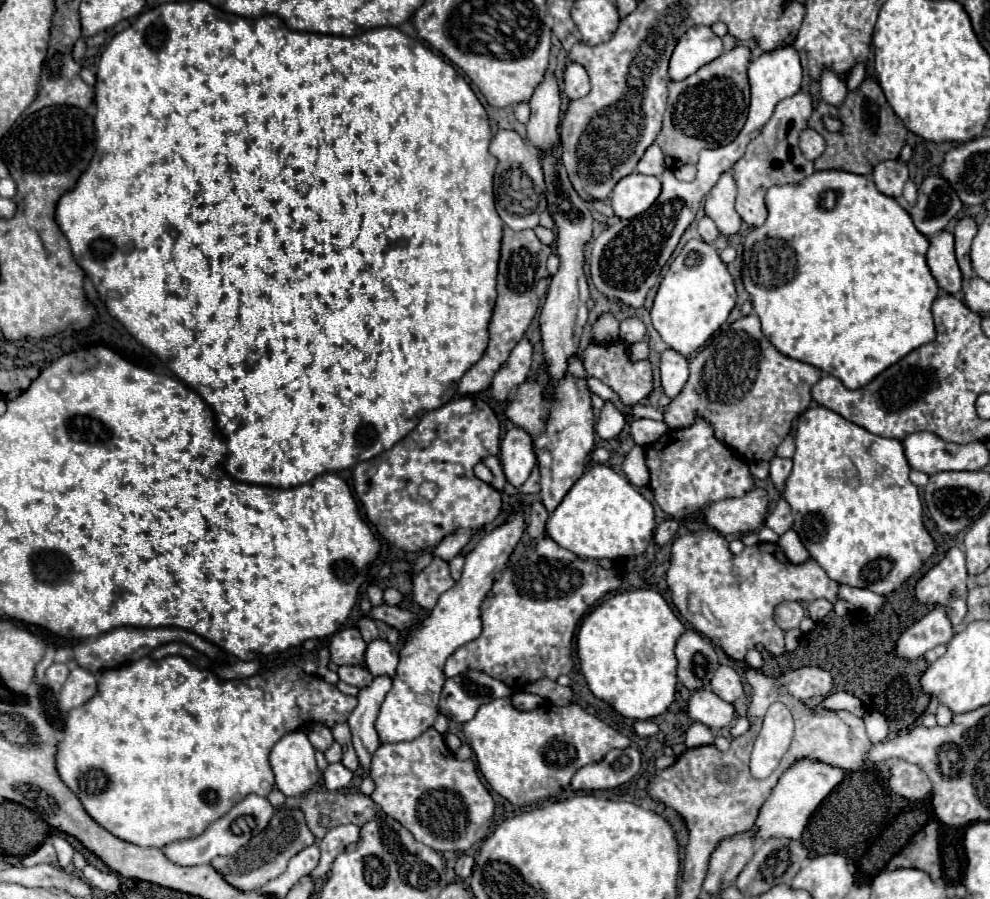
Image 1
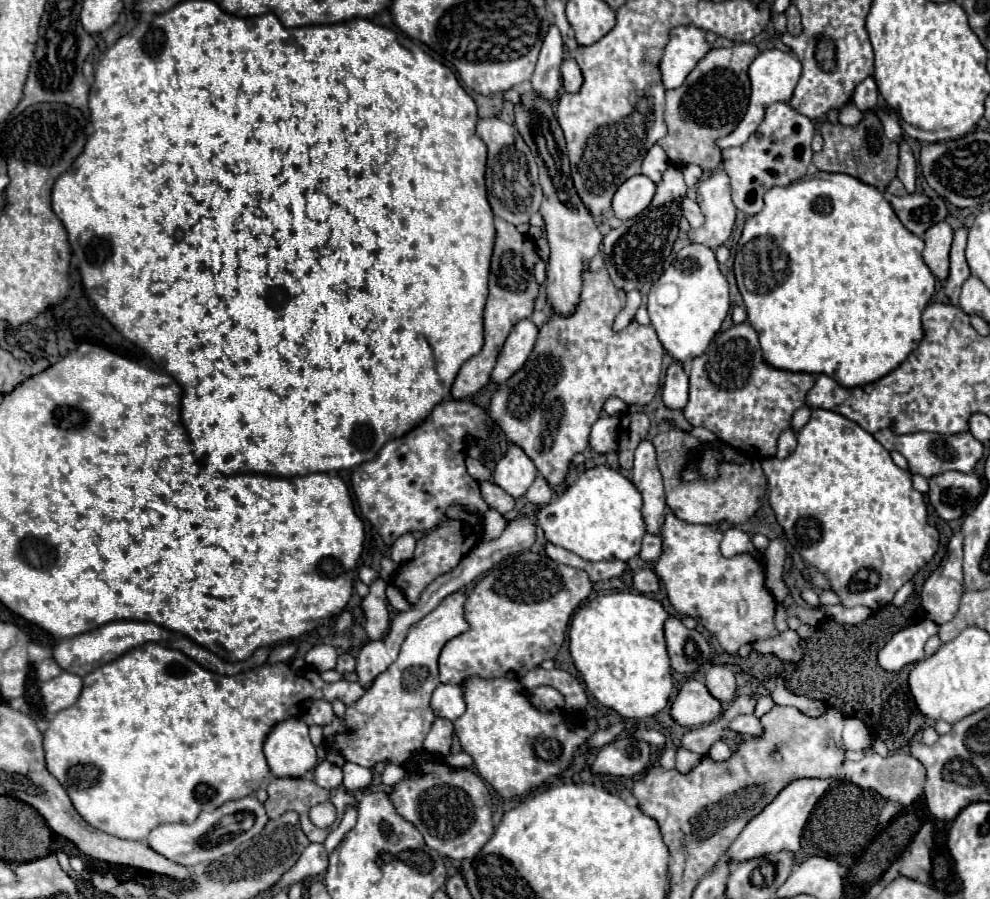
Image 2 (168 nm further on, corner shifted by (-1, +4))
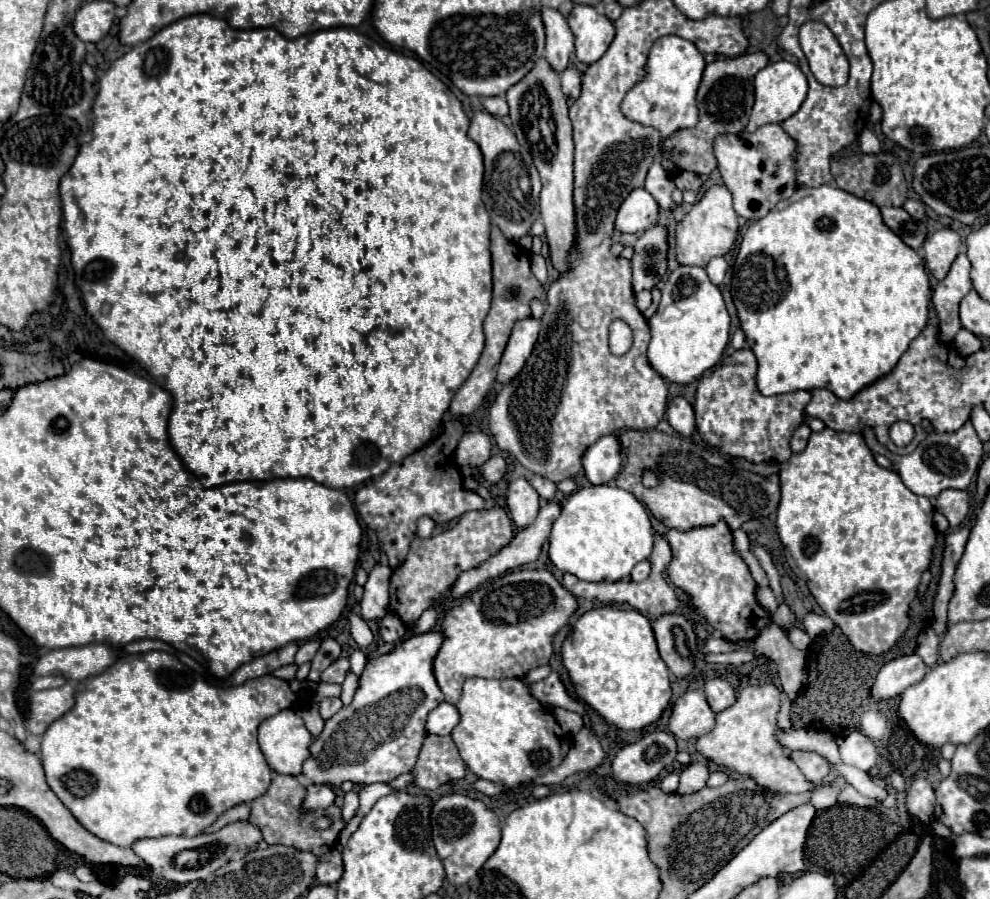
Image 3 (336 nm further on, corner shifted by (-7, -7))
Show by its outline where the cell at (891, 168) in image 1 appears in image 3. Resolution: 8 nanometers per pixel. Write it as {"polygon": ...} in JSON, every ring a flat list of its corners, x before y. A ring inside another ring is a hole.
{"polygon":[[907,199,905,205,903,205,903,209,905,209,909,215,913,215,915,219,923,219,923,217,925,217,923,205,921,205,919,201,915,201,915,199]]}

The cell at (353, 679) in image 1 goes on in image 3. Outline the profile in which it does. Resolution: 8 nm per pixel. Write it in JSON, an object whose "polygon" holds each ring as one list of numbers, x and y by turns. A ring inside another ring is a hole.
{"polygon":[[341,657,337,661,333,661,323,673,321,673,321,681,327,681,327,683,343,683,345,677,349,673,349,659]]}

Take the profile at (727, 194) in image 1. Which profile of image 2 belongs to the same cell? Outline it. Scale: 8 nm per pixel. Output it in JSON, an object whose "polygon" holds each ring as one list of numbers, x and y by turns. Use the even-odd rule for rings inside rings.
{"polygon":[[723,170,713,172,709,178,699,182,697,196,701,198,699,208,705,216,705,222,701,228,691,228,687,236,693,244,703,244,715,250,729,240,735,224,737,210,731,200,729,176]]}

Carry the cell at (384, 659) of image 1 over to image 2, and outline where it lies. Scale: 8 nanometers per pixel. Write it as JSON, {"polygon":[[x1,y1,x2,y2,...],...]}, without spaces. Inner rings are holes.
{"polygon":[[377,578,373,584,369,584,369,594,361,602,361,608,365,612,365,630,371,640,381,640,389,628,385,588,387,582,383,578]]}

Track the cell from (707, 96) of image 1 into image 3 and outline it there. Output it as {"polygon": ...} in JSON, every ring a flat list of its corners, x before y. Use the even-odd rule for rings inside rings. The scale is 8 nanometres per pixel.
{"polygon":[[745,53,739,57,725,57,709,63,703,71,703,79,697,91,699,121,691,129,675,131,663,141,663,155,673,159,677,169,685,169,697,175,709,175,717,167,713,153,713,141,723,133,741,133,749,123,753,109,753,79,769,63,765,53]]}

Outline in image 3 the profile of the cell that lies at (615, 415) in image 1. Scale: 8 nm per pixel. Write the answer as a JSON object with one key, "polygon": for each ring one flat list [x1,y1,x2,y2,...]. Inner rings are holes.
{"polygon":[[605,435,591,445,583,457,583,469,593,485,605,485,621,469,621,445,617,435]]}

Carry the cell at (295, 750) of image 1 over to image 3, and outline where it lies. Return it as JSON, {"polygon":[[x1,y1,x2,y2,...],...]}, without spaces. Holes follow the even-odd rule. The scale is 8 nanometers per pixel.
{"polygon":[[295,709,281,711,259,725,259,745,269,763,269,767,281,775,301,775,301,763,309,759,309,743,313,741,311,733,307,731,301,713]]}

